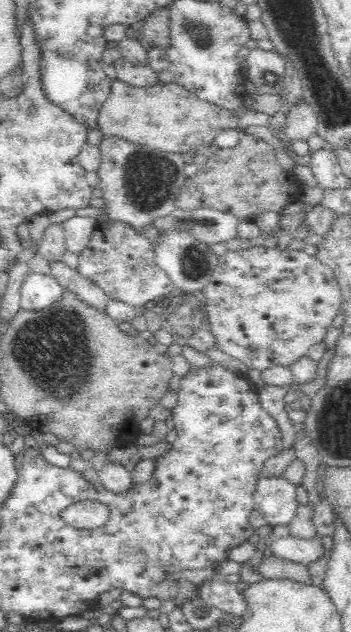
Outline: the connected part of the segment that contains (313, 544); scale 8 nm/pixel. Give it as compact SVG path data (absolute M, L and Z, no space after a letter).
M282 526L273 527L267 541L276 557L289 559L306 566L316 563L320 558L324 558L324 554L326 554L326 548L320 537L306 540L293 538L287 528Z

